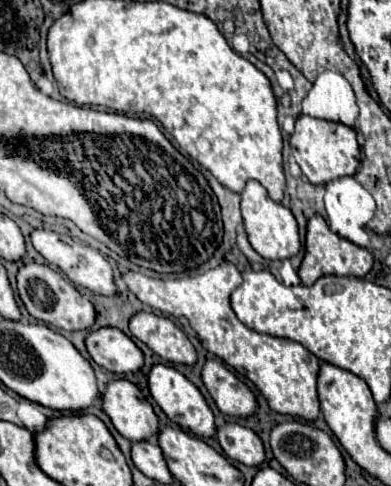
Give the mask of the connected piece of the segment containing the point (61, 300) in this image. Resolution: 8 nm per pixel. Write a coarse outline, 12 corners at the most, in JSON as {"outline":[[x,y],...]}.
{"outline":[[48,265],[18,269],[34,319],[66,331],[92,327],[94,307]]}

